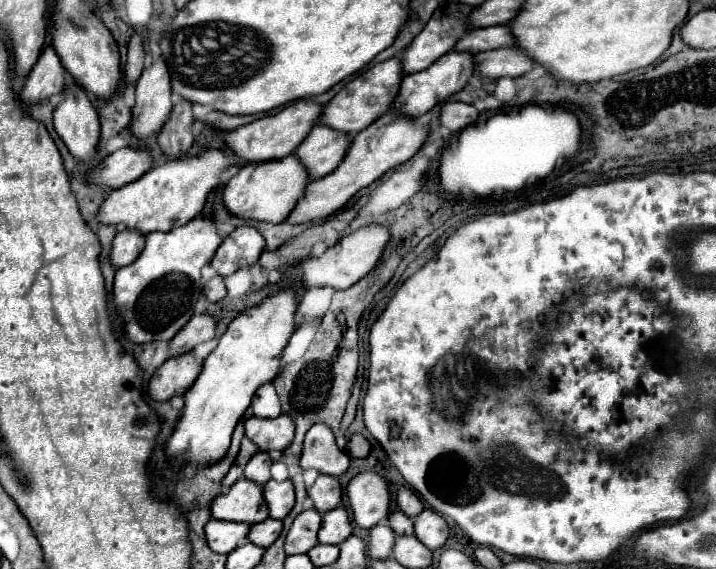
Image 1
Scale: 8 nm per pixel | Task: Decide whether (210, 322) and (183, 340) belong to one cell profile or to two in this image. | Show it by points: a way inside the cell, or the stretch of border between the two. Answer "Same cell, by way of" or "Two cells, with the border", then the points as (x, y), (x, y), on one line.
Same cell, by way of (189, 327)

